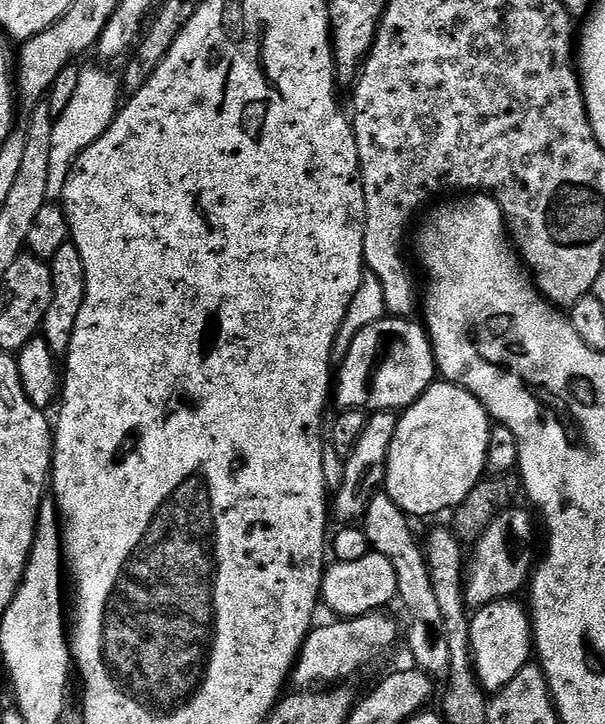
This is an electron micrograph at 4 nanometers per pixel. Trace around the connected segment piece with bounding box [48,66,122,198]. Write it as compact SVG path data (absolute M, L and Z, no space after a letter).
M80 68L78 86L74 89L74 98L62 110L62 114L52 122L50 134L50 174L48 175L48 195L52 198L63 197L66 178L72 169L72 163L86 151L112 124L121 103L122 84L104 68Z

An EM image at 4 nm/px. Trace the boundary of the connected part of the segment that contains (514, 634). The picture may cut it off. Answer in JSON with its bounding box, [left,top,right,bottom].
[470,599,534,694]

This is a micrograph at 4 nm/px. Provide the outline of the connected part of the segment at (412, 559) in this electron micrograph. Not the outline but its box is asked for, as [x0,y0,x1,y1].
[362,490,451,678]

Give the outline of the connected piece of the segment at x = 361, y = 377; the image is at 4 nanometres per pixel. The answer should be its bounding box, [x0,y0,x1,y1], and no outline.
[334,318,438,412]

